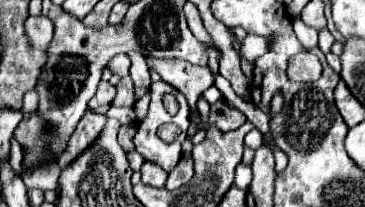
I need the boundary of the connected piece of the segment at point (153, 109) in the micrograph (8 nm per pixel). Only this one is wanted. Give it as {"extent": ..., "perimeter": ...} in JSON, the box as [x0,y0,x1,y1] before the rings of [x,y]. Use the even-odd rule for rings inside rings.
{"extent":[133,80,189,172],"perimeter":[[[163,80],[151,84],[150,95],[149,112],[147,112],[147,116],[145,116],[143,120],[137,122],[137,132],[135,132],[135,136],[133,136],[133,144],[135,144],[135,150],[137,150],[145,160],[149,160],[149,162],[161,166],[165,172],[171,172],[171,170],[177,166],[177,162],[181,160],[181,144],[183,144],[185,134],[187,134],[187,128],[189,128],[189,104],[187,104],[185,96],[183,96],[179,90],[175,90],[173,86],[169,86],[169,84]],[[166,94],[173,94],[173,96],[177,98],[177,102],[179,102],[179,114],[171,116],[171,114],[165,110],[163,98]],[[165,122],[175,122],[175,124],[179,124],[179,128],[183,130],[183,132],[177,136],[177,140],[171,142],[171,144],[163,142],[163,140],[157,136],[157,128],[159,128],[161,124],[165,124]]]}

